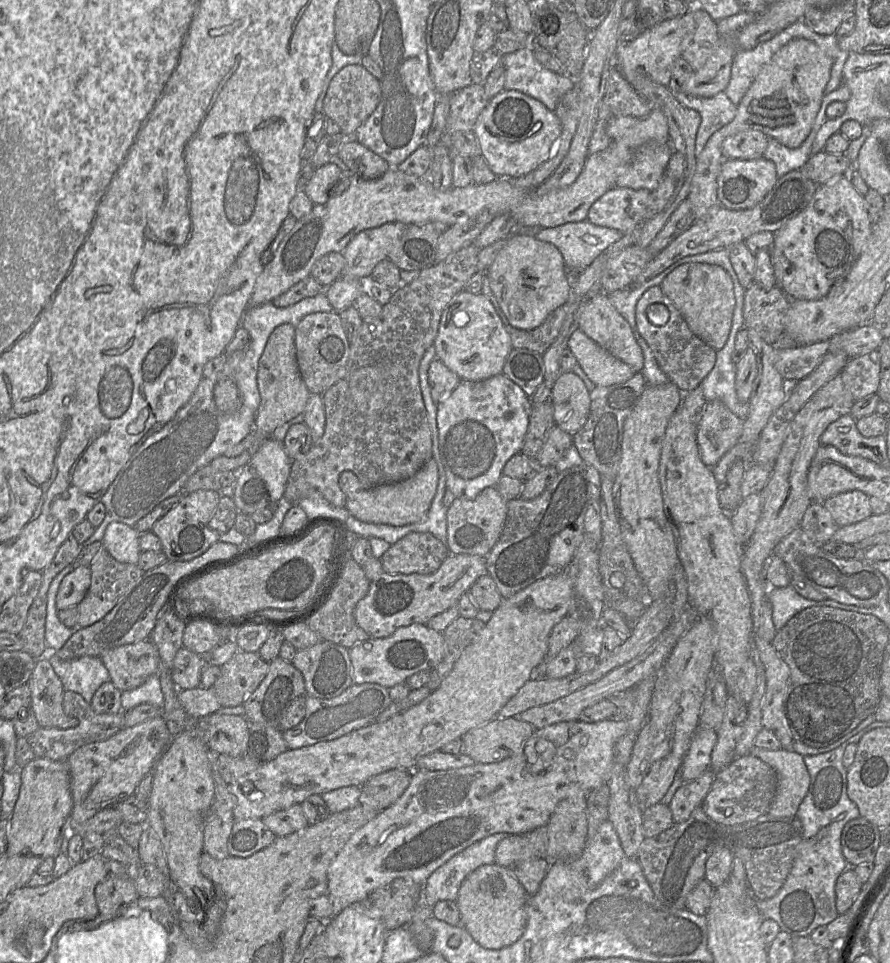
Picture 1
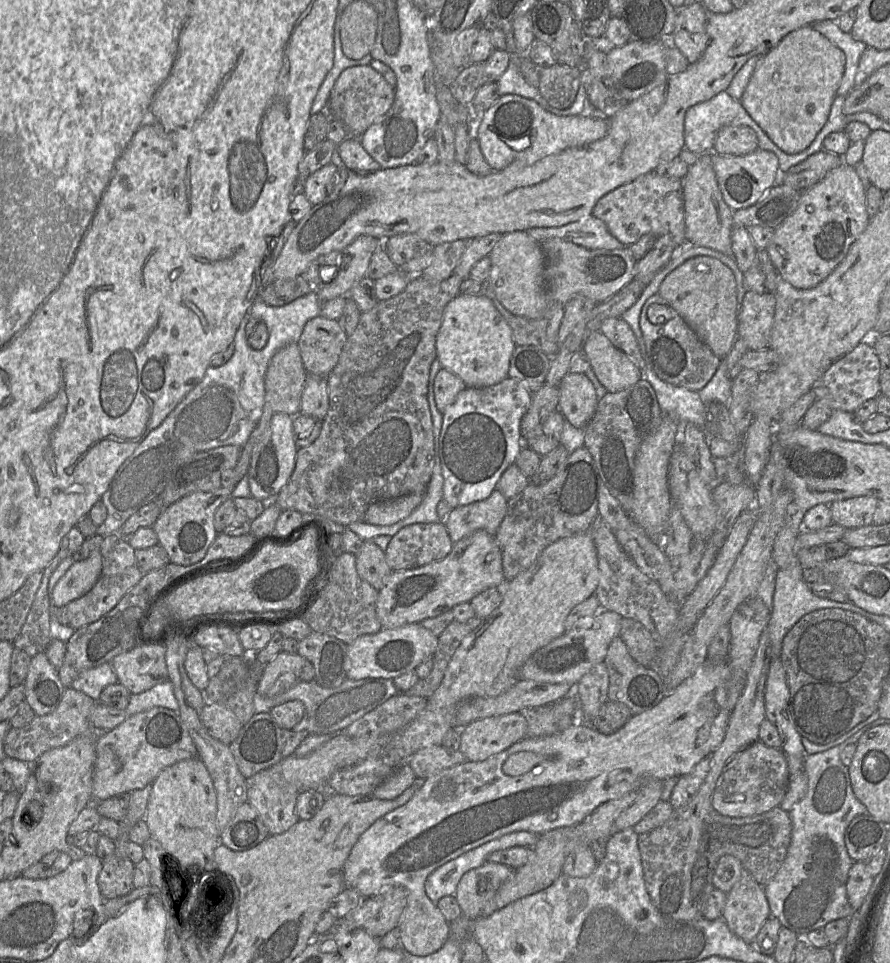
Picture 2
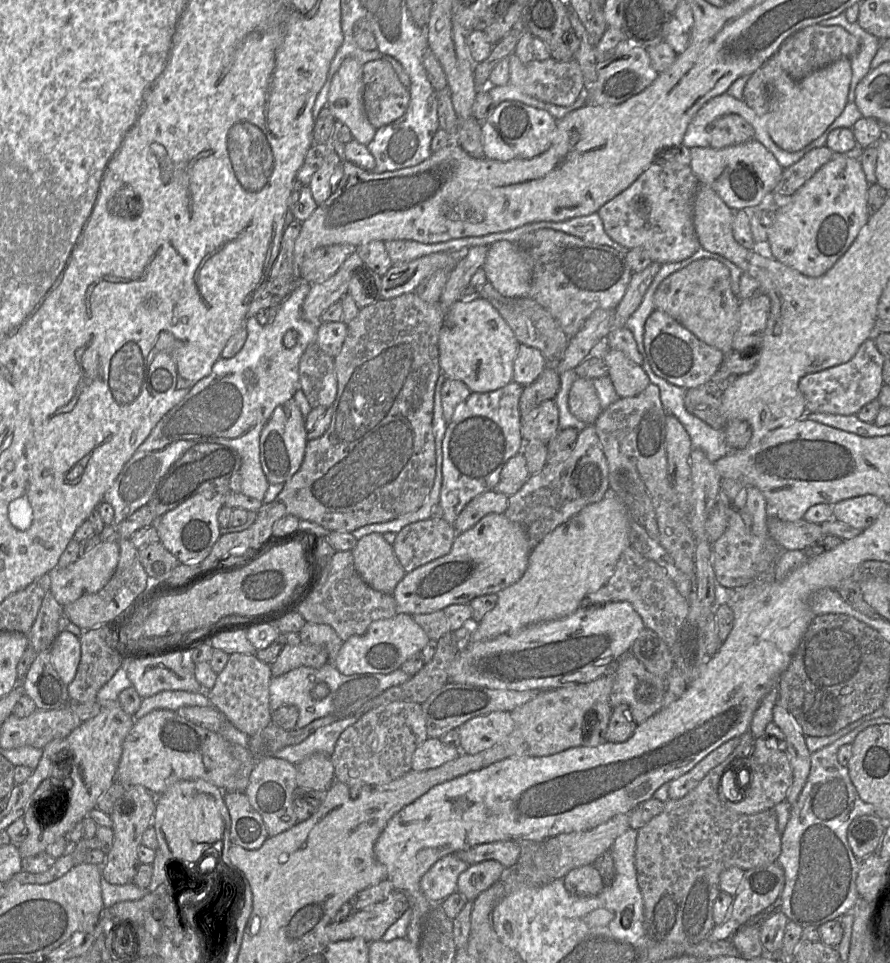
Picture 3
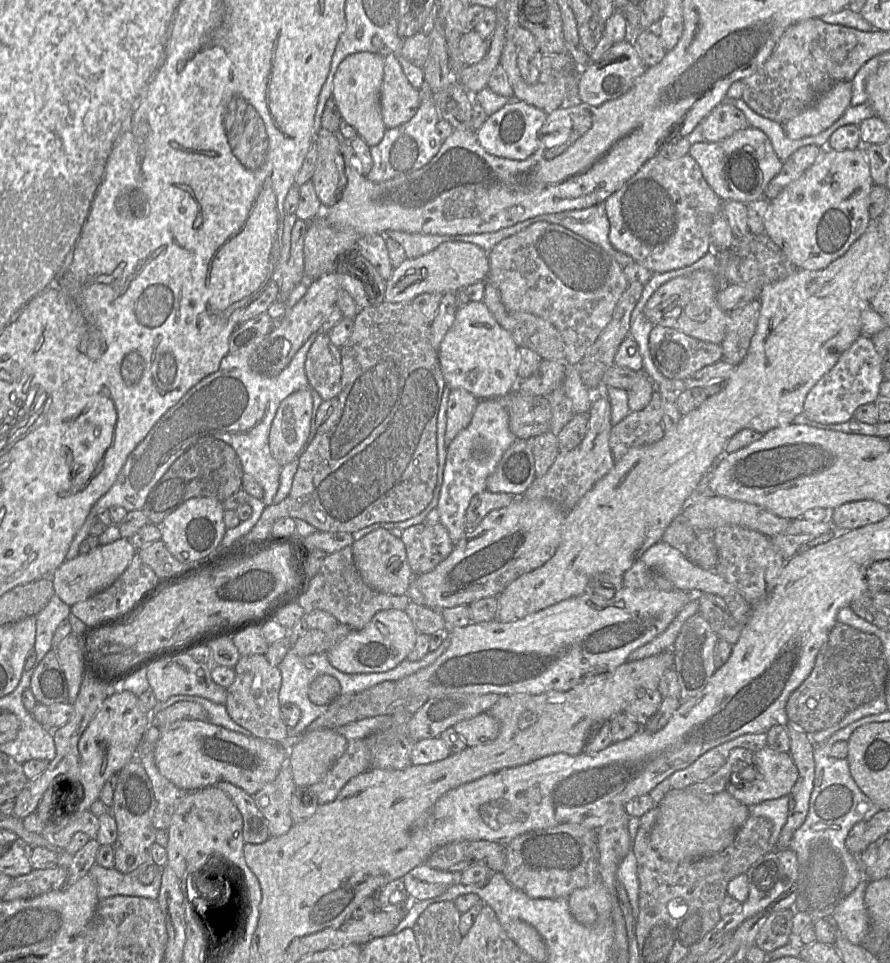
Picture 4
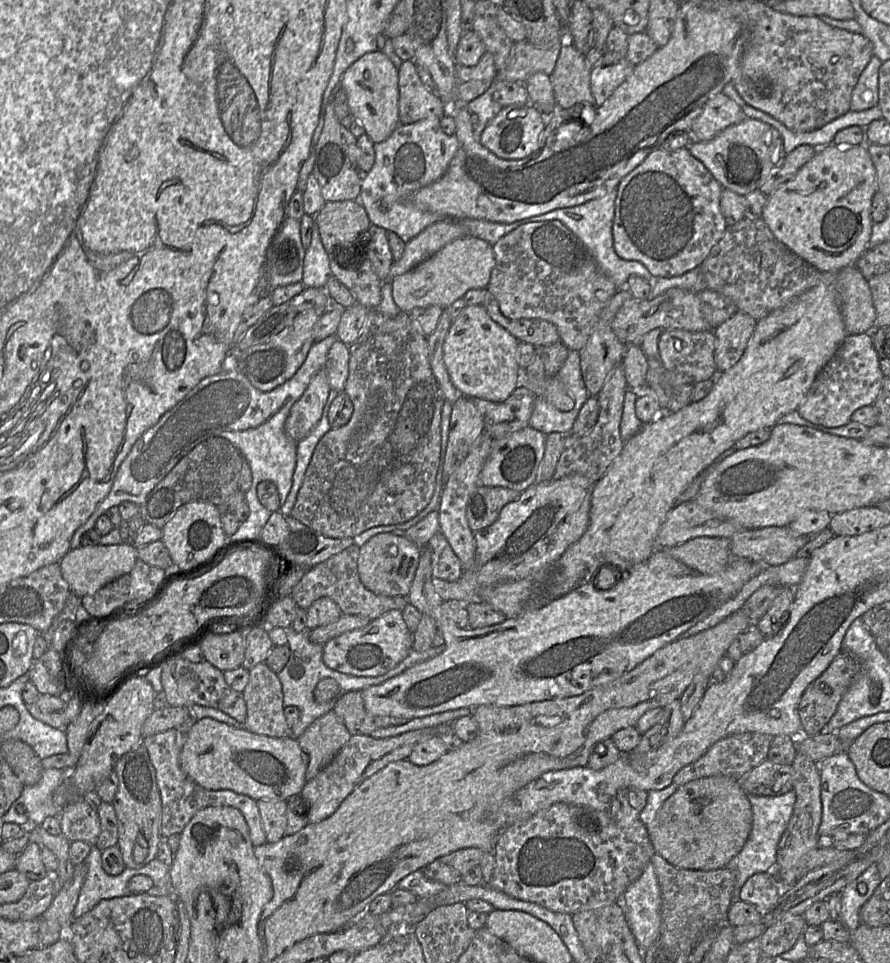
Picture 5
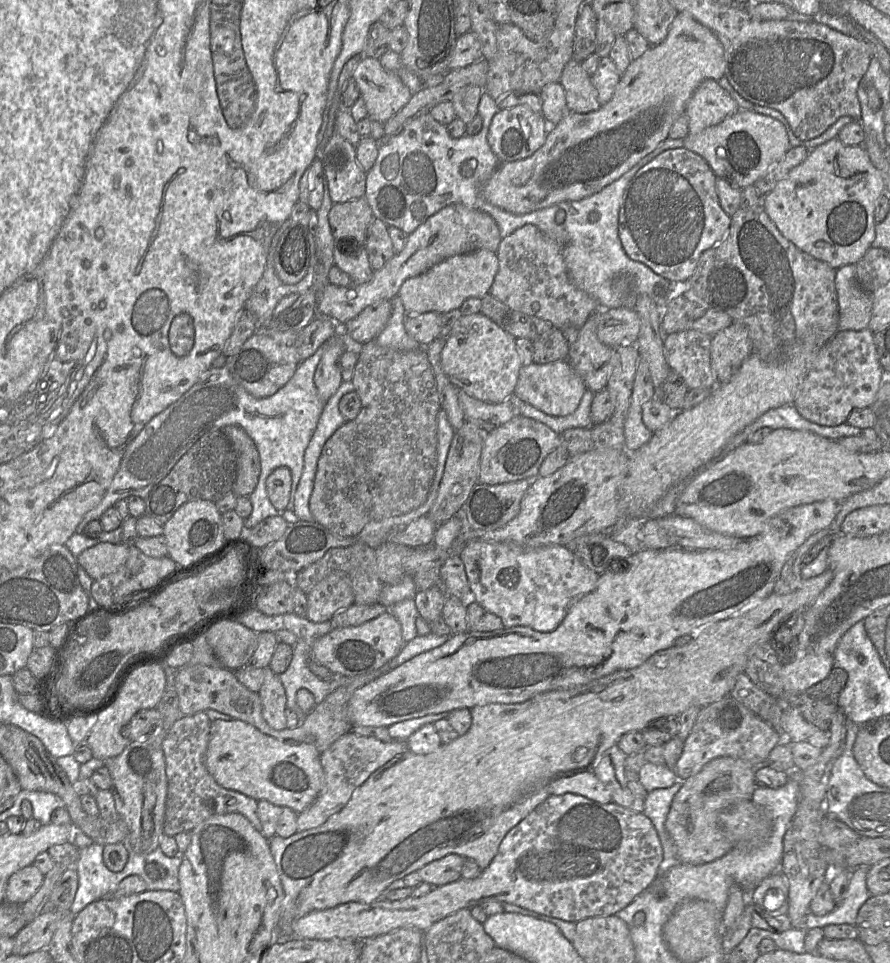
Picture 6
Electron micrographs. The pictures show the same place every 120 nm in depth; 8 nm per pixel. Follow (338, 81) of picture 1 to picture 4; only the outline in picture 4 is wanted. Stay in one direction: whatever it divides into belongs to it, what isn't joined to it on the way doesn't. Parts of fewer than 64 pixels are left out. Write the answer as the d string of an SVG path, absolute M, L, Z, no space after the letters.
M396 54L384 57L384 74L380 91L380 107L387 129L408 122L417 112L421 103L421 91L415 89L406 78Z

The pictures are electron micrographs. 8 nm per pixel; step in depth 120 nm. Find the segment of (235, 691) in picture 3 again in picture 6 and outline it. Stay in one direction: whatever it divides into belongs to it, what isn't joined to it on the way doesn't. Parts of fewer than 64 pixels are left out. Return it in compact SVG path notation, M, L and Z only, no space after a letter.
M268 667L264 669L264 681L258 691L262 703L262 716L272 729L283 730L287 728L286 693L279 675Z

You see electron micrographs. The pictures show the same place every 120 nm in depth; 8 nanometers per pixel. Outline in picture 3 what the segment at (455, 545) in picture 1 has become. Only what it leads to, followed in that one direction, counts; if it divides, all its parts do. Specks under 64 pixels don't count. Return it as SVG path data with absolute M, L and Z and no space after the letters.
M495 490L484 492L464 507L453 527L457 533L462 533L472 528L488 514L504 514L508 508L508 500L509 496Z

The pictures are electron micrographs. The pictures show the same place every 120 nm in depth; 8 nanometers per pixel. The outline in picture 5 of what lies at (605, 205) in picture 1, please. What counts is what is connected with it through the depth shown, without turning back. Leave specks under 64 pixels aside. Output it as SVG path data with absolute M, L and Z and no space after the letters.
M687 147L655 149L616 190L614 250L624 260L641 262L654 278L679 276L700 266L727 227L720 209L723 187Z

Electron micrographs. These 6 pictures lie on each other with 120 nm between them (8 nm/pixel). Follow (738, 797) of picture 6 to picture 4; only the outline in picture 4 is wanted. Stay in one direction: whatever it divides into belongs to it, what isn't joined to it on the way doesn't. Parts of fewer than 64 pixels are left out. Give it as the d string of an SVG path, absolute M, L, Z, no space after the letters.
M671 789L657 806L658 816L650 841L662 858L674 862L698 859L724 850L732 844L737 831L750 815L750 808L726 790L710 795L694 795L686 789Z

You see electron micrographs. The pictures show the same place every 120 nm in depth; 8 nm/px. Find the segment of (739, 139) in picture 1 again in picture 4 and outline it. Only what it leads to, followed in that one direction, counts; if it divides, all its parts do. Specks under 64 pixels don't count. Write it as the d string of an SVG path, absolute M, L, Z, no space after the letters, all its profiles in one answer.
M723 101L702 120L701 126L704 140L717 142L747 128L750 124L742 111Z

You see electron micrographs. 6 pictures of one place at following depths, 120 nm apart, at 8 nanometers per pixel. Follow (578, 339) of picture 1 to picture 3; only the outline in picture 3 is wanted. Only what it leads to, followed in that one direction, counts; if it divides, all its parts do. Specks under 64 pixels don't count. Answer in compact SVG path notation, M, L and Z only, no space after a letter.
M608 349L603 360L620 398L637 396L651 383L642 366L619 350Z

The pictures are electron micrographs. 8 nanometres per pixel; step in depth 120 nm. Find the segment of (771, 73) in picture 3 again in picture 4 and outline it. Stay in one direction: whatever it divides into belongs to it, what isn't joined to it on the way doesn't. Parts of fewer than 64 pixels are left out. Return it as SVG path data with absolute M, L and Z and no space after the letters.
M840 81L809 108L784 122L783 129L789 139L817 135L834 124L851 106L852 81Z

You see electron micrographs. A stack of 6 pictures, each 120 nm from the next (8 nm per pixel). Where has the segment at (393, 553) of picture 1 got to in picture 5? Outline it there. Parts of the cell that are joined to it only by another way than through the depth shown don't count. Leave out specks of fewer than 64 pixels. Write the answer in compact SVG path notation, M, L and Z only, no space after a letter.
M438 532L427 543L431 550L432 575L434 578L454 582L463 575L463 567L445 536Z

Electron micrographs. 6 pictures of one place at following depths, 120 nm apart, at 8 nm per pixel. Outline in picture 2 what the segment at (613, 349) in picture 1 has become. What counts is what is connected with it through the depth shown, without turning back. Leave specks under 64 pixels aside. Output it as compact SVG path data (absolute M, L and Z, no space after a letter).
M611 317L605 319L601 323L598 331L601 332L616 348L626 353L633 363L641 370L643 375L645 362L640 354L637 340L630 326L624 320L622 320L621 317Z

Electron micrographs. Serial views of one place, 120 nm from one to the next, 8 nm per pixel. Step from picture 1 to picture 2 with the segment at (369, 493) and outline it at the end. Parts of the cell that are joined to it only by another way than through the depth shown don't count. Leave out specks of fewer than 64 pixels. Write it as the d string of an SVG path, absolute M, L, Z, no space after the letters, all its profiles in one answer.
M410 494L395 499L372 503L363 522L386 526L408 517L422 502L424 495Z

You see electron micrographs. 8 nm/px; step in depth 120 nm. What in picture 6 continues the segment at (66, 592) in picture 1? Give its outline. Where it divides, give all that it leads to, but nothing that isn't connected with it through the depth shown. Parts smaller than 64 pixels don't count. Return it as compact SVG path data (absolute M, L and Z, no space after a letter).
M99 542L82 551L76 559L93 580L98 580L115 572L126 562L128 555L129 547L122 543Z

